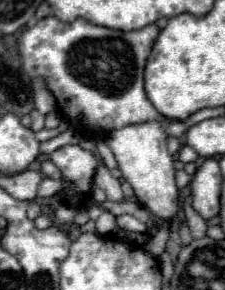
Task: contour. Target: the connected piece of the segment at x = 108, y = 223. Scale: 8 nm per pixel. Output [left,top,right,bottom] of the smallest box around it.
[96,211,116,235]

